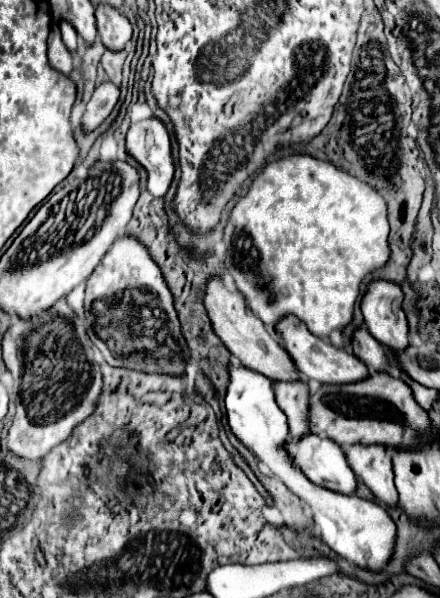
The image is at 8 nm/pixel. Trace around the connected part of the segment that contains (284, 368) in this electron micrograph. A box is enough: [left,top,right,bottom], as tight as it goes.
[204,276,302,380]

